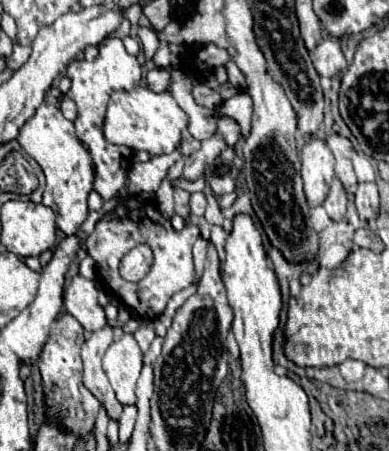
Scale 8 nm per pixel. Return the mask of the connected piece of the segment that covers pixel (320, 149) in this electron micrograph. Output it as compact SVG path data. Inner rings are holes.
M311 139L301 153L301 175L305 183L305 195L309 201L309 207L317 207L325 201L327 191L333 181L333 165L335 159L325 145L325 141Z

